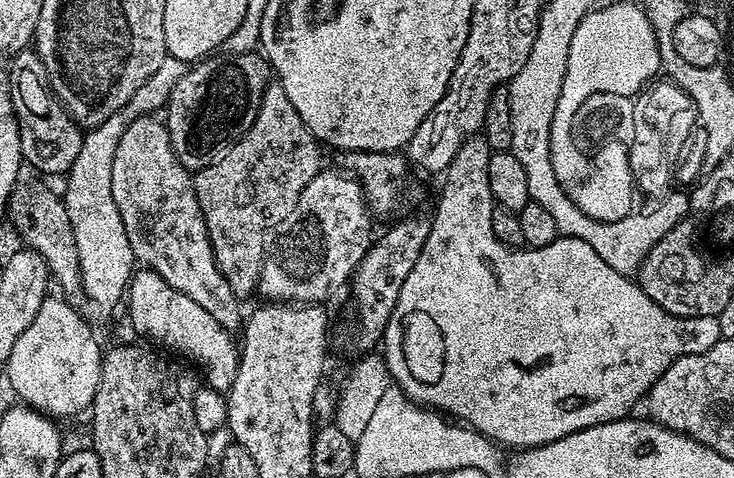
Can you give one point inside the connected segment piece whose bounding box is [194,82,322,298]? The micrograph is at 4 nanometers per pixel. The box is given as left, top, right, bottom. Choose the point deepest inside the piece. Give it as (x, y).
(255, 185)

